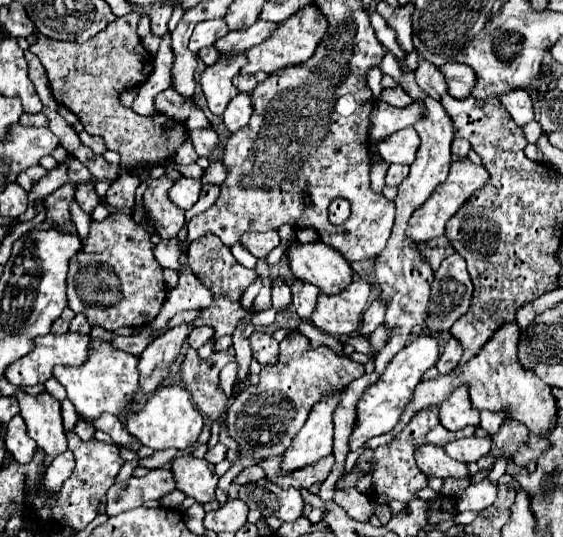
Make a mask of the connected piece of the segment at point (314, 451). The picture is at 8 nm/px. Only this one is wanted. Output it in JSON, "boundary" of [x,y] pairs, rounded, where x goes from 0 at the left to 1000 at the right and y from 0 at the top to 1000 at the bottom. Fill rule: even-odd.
{"boundary":[[[595,732],[595,739],[584,739],[581,747],[570,747],[567,754],[560,754],[560,762],[552,762],[545,788],[528,806],[517,832],[503,844],[503,858],[499,858],[503,885],[524,873],[535,873],[542,866],[552,866],[588,844],[591,836],[591,765],[602,750],[602,739],[606,732]]]}

